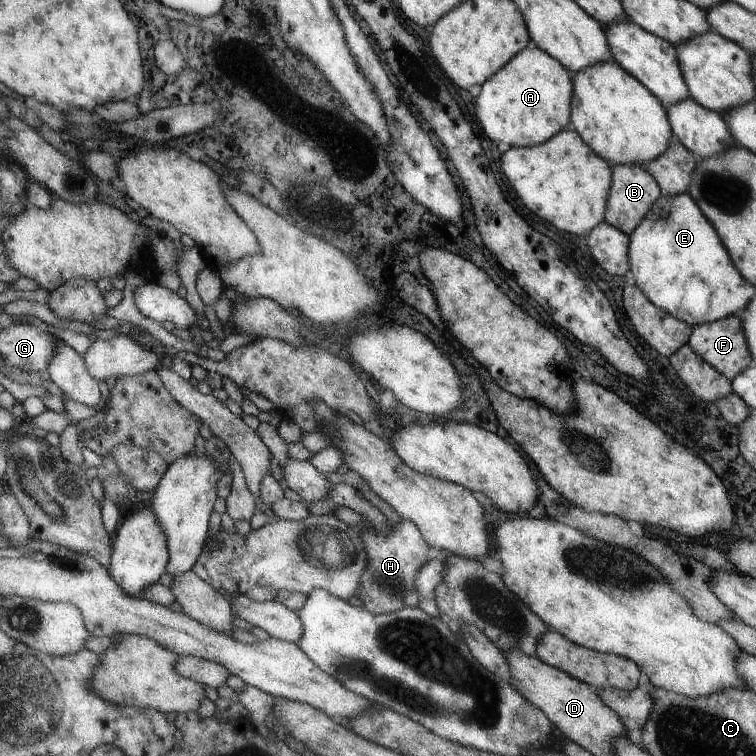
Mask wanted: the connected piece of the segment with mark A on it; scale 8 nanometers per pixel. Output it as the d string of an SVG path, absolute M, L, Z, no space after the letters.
M538 47L524 50L498 76L481 84L481 93L475 98L475 114L486 136L520 148L532 146L534 142L542 144L564 130L566 122L570 122L570 100L574 94L572 78L558 60Z

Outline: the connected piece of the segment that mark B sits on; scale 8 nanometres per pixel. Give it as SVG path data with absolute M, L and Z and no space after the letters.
M618 165L612 166L613 184L609 194L608 206L605 210L605 221L619 228L630 236L648 214L653 204L661 198L661 187L657 179L644 166Z

